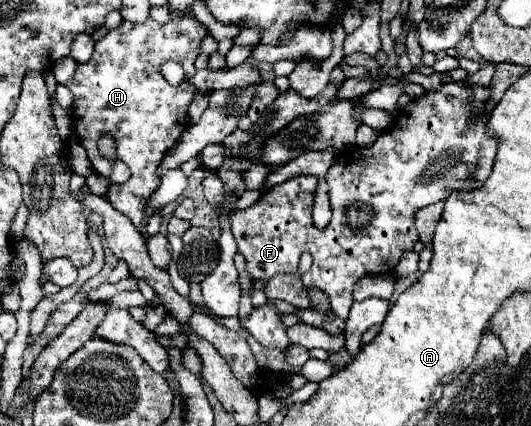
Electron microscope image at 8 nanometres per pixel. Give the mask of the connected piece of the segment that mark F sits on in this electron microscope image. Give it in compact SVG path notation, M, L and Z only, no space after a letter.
M461 82L443 84L435 92L425 92L421 98L411 100L403 110L399 110L395 124L385 130L371 146L365 148L347 148L337 154L335 164L325 174L329 186L329 200L333 208L331 222L319 230L313 226L313 200L317 188L317 176L295 176L283 184L273 186L265 196L245 208L229 214L231 232L237 240L239 252L247 260L247 272L253 280L269 282L277 274L297 274L299 258L303 252L313 256L313 266L309 272L301 274L301 282L311 288L317 286L323 290L331 302L331 312L347 320L349 308L353 304L353 288L357 280L367 274L385 274L397 266L401 256L407 250L413 250L413 244L419 240L413 216L419 208L447 200L453 190L467 190L481 186L483 180L491 174L491 166L497 152L495 136L485 130L487 116L477 116L475 108L487 100L487 88L467 88Z

